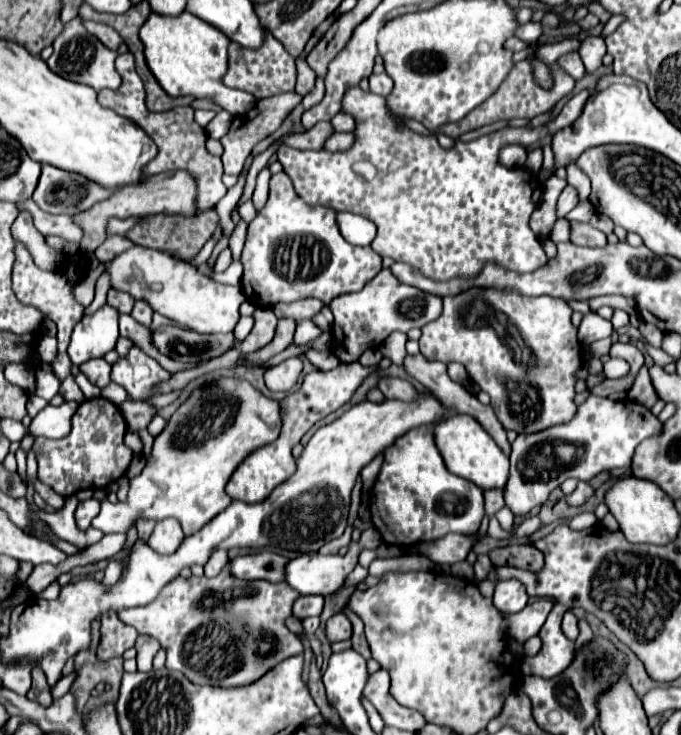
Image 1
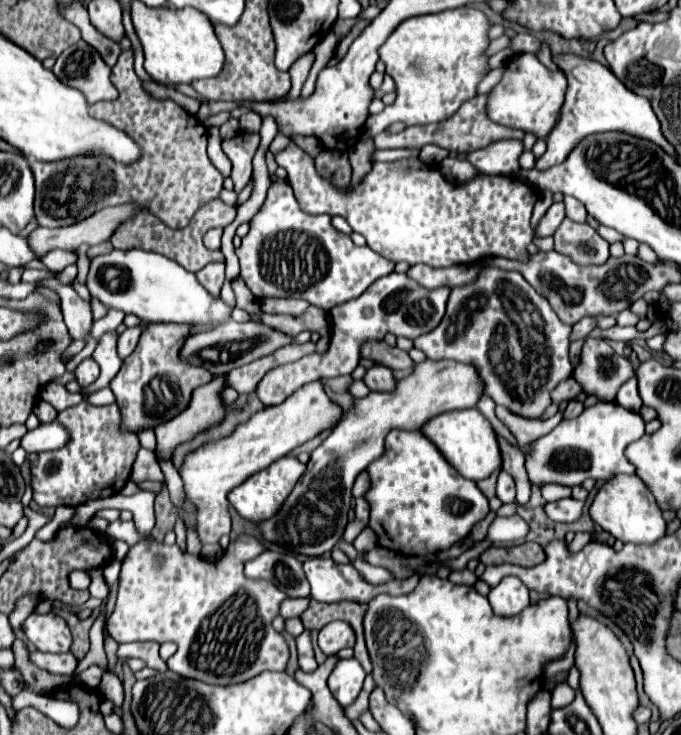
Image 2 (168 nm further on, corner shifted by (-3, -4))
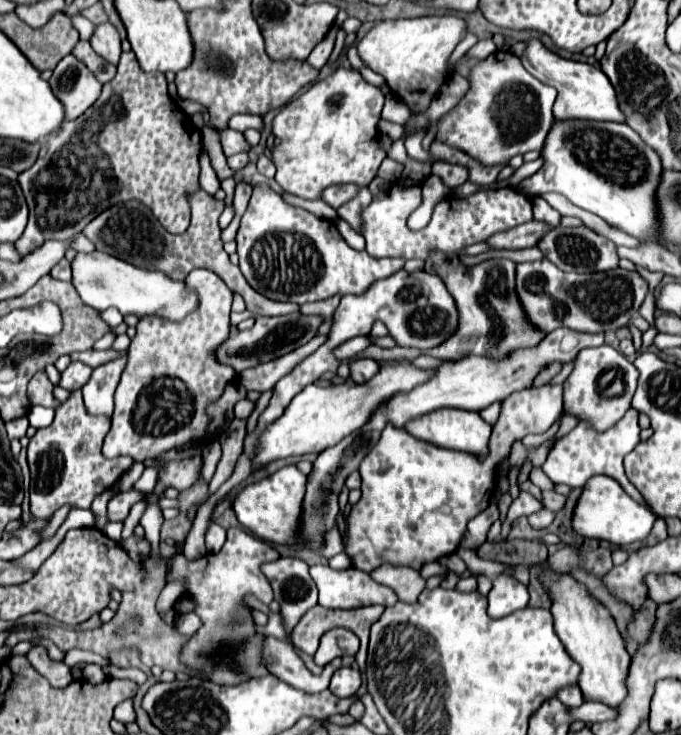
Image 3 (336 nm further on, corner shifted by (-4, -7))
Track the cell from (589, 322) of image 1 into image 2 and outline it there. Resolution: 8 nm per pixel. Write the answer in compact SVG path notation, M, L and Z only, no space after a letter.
M586 338L574 378L586 394L596 394L604 402L614 402L618 388L634 376L630 362L618 356L604 338Z

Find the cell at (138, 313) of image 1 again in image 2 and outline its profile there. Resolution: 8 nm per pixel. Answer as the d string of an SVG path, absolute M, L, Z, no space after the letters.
M138 324L138 326L134 326L134 328L126 328L126 330L122 332L122 336L118 338L118 354L120 354L122 360L136 348L138 338L140 338L142 332L144 332L144 324Z

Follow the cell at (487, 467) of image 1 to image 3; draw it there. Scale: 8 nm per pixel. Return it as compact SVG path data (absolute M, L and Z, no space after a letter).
M443 409L443 411L431 411L427 415L421 415L417 419L411 419L405 429L427 443L433 443L437 447L445 447L445 449L455 449L455 451L467 451L467 453L475 453L475 455L483 455L487 453L487 443L489 443L489 435L491 435L491 425L487 425L479 413L471 413L471 411L463 411L463 409Z

